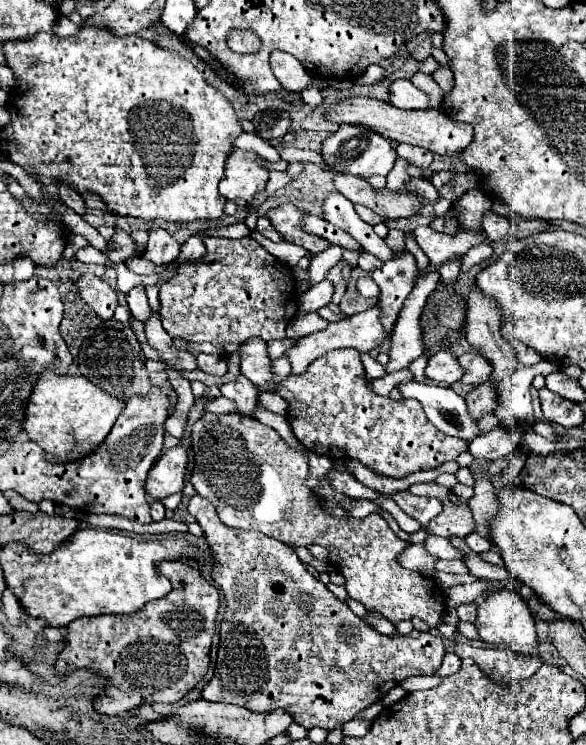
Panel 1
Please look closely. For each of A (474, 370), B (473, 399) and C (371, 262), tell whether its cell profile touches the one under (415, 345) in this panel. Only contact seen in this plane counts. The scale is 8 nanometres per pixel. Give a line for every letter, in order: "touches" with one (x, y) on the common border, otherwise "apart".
A: apart
B: apart
C: apart

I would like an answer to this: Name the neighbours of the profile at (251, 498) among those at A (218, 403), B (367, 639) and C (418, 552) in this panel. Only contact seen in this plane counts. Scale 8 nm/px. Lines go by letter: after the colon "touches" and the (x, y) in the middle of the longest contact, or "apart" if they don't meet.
A: touches (224, 413)
B: touches (242, 528)
C: touches (411, 568)

